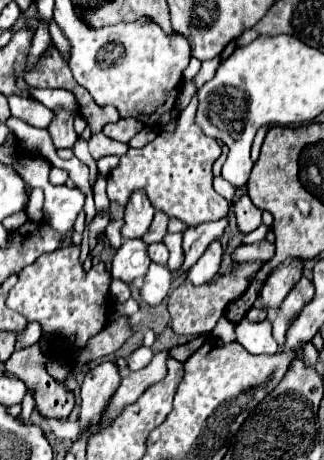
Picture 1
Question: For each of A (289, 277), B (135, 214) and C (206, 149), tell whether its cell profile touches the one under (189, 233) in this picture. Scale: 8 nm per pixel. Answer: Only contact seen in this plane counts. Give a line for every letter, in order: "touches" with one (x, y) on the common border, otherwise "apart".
A: apart
B: apart
C: touches (207, 221)

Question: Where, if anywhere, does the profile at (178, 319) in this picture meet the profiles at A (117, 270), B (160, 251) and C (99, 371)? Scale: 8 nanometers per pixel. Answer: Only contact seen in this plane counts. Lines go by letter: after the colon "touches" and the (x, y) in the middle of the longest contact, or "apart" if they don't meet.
A: apart
B: apart
C: apart

